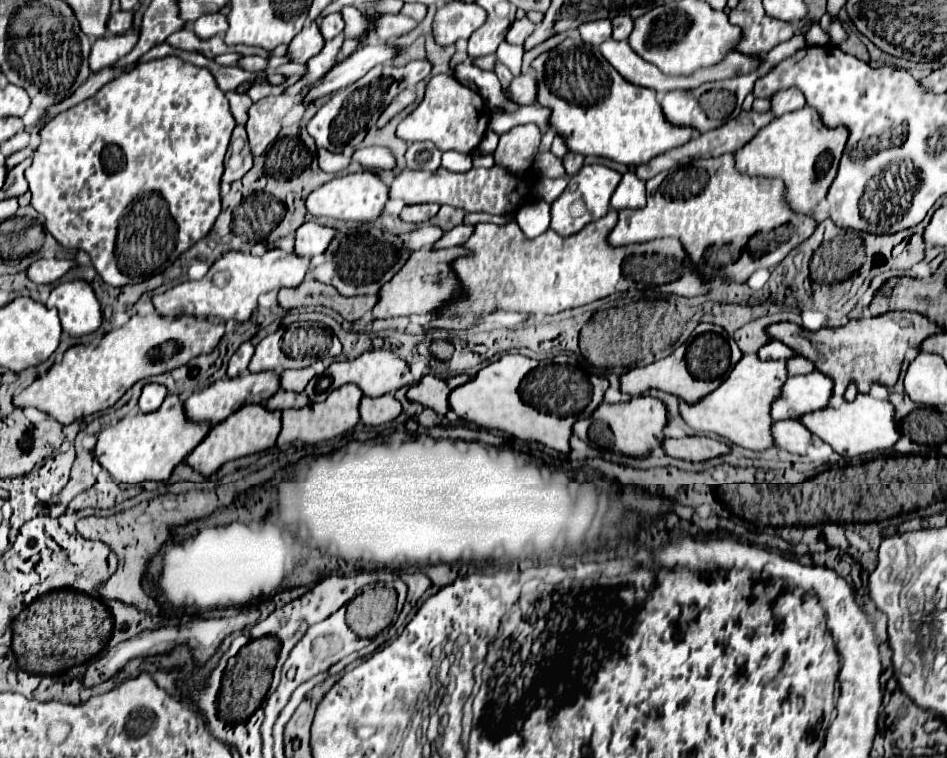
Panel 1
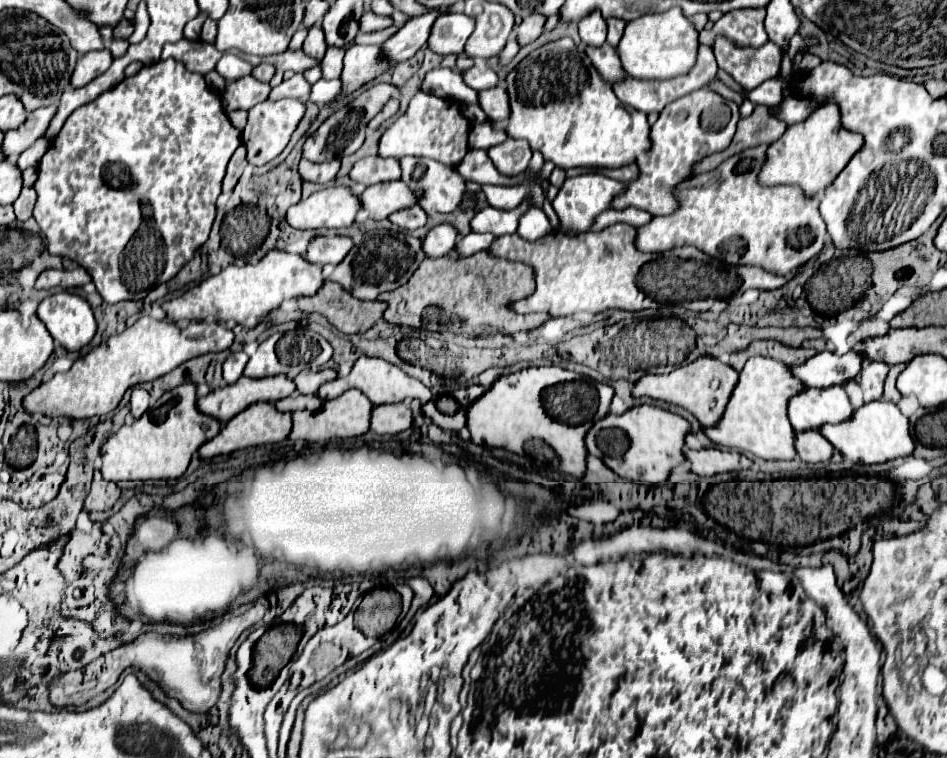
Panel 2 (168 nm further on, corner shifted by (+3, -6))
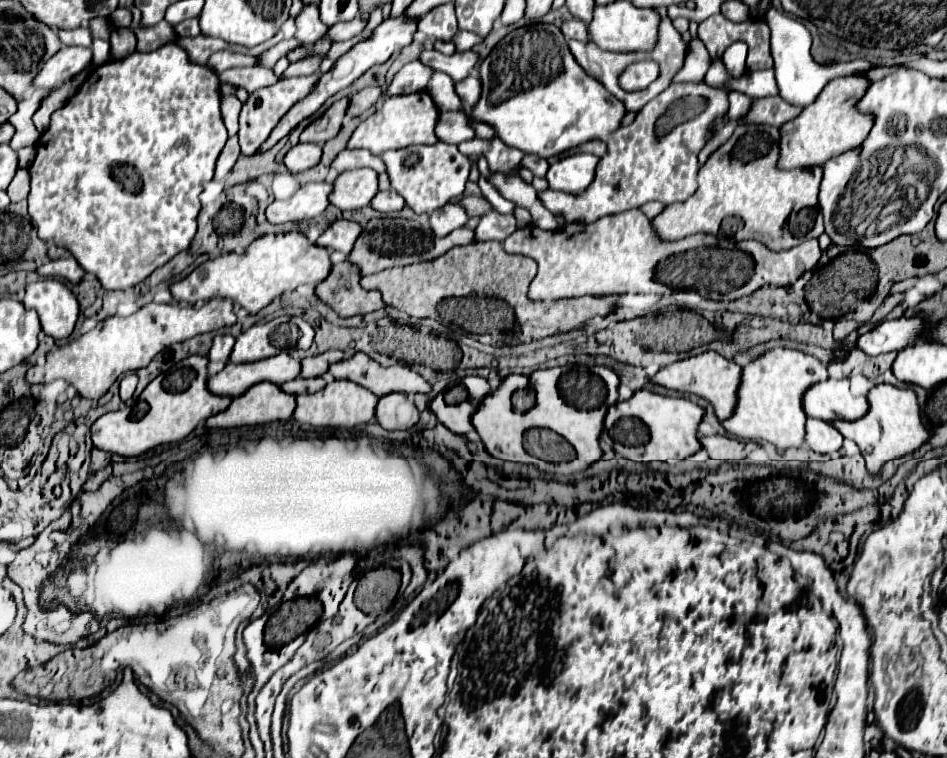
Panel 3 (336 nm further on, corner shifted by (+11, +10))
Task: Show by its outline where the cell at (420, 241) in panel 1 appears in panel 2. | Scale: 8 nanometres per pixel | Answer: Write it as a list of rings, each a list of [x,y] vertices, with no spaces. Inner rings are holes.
[[[438,224],[424,238],[424,252],[426,256],[444,256],[452,252],[452,246],[456,244],[458,238],[460,234],[452,224]]]

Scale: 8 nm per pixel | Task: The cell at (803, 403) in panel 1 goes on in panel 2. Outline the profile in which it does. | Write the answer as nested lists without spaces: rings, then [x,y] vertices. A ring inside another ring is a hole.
[[[842,386],[806,388],[788,404],[788,418],[796,432],[820,430],[824,424],[840,424],[852,418],[852,404]]]

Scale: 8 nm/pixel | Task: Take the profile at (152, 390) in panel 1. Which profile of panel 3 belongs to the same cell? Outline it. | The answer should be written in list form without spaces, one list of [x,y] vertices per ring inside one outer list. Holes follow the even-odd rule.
[[[128,374],[128,376],[122,378],[122,382],[120,382],[120,396],[122,396],[124,402],[132,398],[132,394],[136,390],[136,384],[138,384],[138,376],[136,374]]]

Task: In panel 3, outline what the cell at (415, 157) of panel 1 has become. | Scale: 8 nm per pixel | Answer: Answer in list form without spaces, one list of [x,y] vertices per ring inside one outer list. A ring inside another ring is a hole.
[[[424,144],[424,146],[408,146],[400,150],[388,150],[382,154],[382,160],[388,166],[388,176],[392,188],[406,200],[406,204],[422,214],[432,212],[444,206],[450,200],[456,200],[464,192],[464,184],[470,174],[470,160],[460,154],[454,144]]]

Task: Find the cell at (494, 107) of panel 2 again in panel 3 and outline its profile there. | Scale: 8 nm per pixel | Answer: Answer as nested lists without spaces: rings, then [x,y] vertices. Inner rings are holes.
[[[468,76],[462,82],[456,82],[456,92],[462,98],[462,102],[466,102],[466,106],[474,108],[476,102],[480,100],[480,94],[482,94],[480,76]]]

